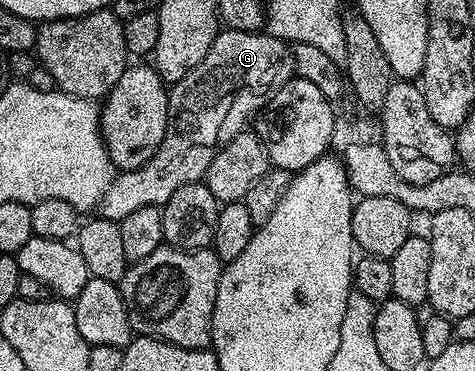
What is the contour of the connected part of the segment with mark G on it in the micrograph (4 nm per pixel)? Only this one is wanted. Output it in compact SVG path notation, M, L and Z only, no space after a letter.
M222 28L211 43L211 51L183 79L172 82L169 89L169 122L163 143L157 154L143 167L126 169L114 176L111 187L103 195L99 206L100 216L109 221L121 222L131 211L139 211L139 207L158 207L167 203L179 187L198 184L204 178L207 167L211 167L211 159L221 150L222 145L231 143L235 135L246 132L249 120L256 118L259 111L264 110L269 100L295 75L293 67L293 50L286 42L273 37L268 31L249 32L247 30L231 30Z

